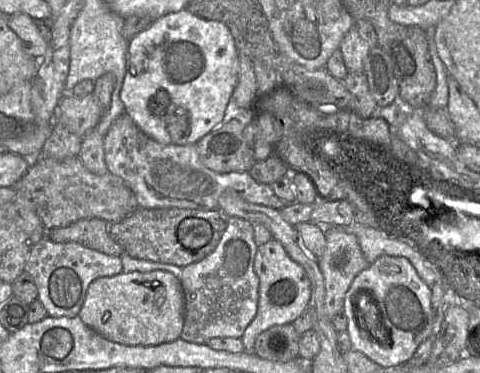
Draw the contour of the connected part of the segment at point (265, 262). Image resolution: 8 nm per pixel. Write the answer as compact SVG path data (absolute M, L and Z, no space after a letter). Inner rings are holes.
M274 238L258 246L254 270L259 279L259 299L256 315L241 337L246 353L254 353L255 340L260 333L272 326L292 323L305 312L312 294L310 280L303 267L292 260Z

